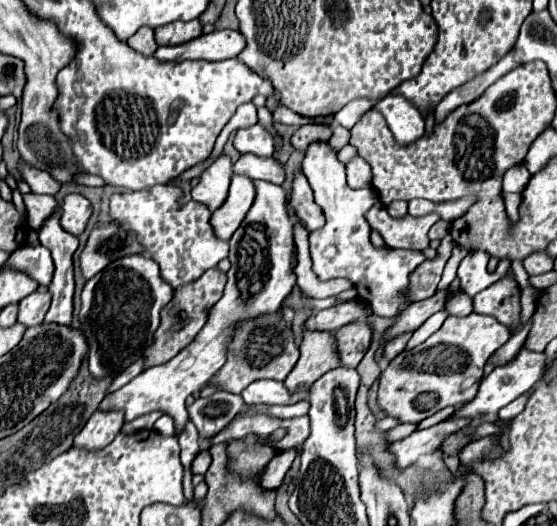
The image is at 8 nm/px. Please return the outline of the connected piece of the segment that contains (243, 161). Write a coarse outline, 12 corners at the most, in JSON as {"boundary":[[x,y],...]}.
{"boundary":[[242,155],[234,173],[282,185],[286,173],[276,159]]}

